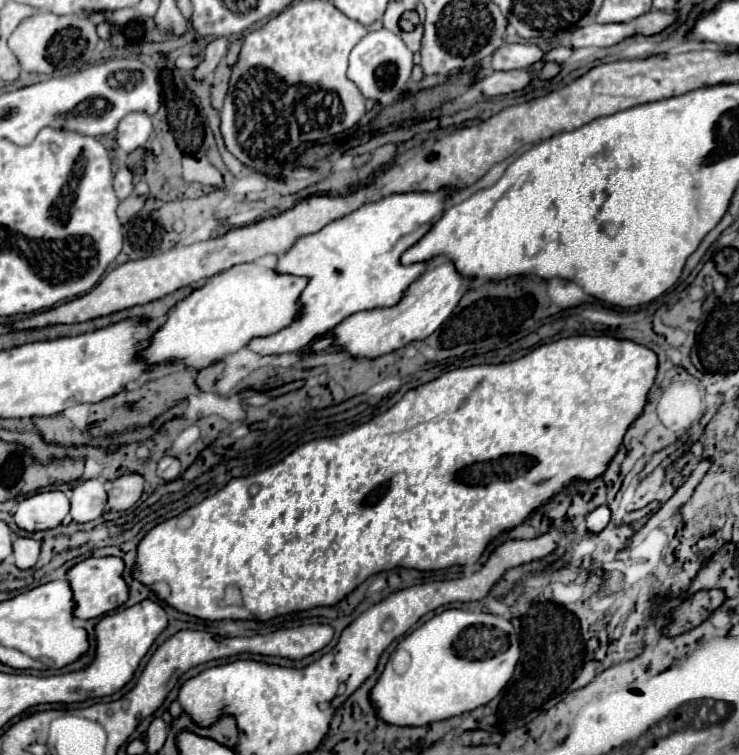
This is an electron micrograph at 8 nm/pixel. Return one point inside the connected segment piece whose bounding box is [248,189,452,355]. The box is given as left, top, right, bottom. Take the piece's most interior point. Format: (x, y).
(354, 263)

